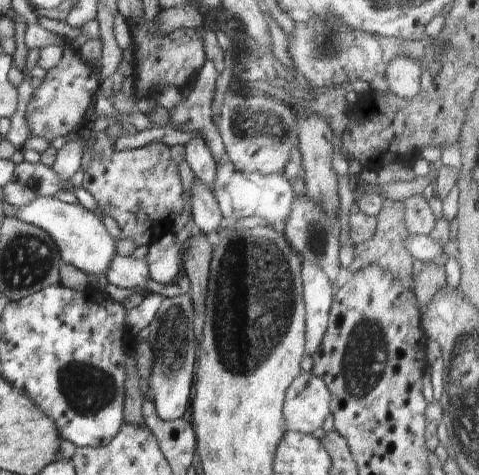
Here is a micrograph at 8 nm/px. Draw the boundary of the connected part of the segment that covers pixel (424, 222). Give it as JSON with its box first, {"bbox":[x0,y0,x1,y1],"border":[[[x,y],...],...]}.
{"bbox":[402,194,436,236],"border":[[[415,194],[402,202],[406,230],[410,234],[429,236],[436,220],[427,200],[421,194]]]}

